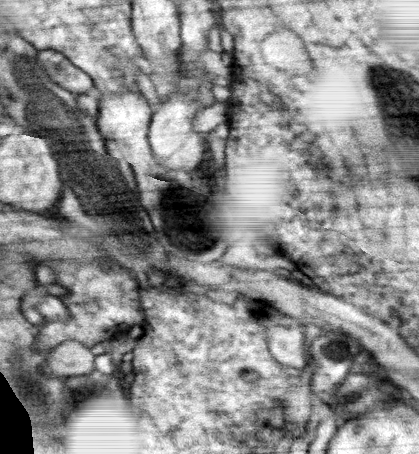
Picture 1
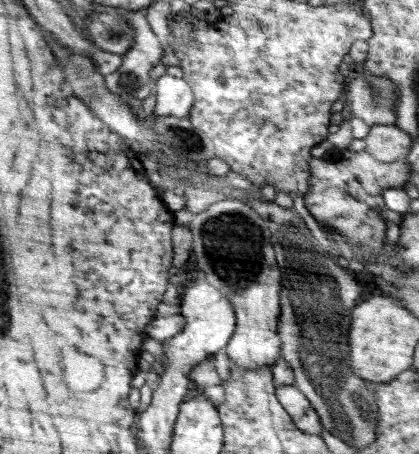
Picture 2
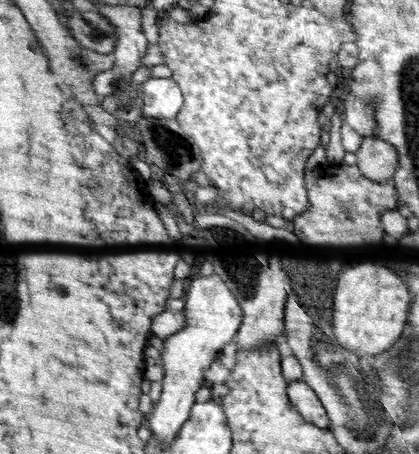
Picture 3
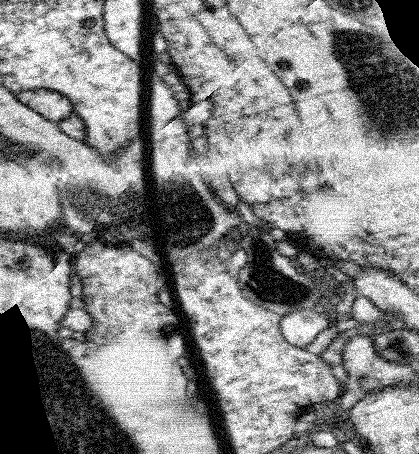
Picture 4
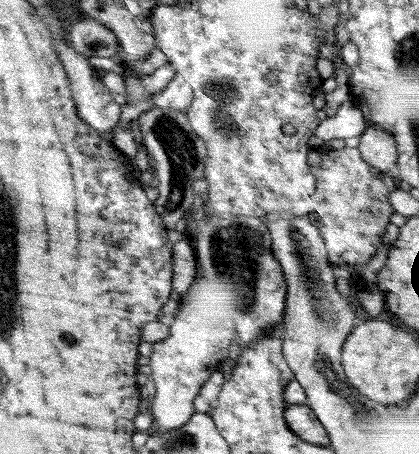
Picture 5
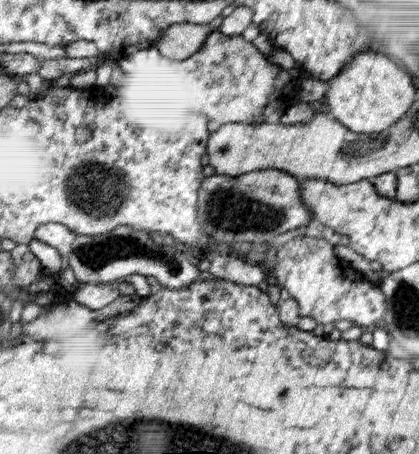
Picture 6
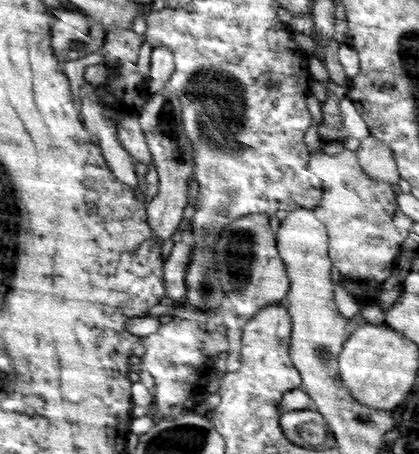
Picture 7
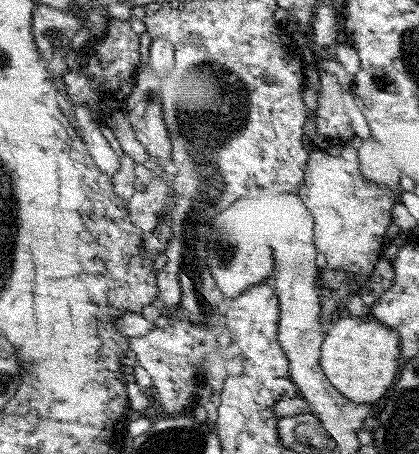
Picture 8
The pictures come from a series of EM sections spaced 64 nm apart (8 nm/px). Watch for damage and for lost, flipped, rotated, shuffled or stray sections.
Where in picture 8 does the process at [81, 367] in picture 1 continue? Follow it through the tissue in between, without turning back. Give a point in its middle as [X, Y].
[376, 162]

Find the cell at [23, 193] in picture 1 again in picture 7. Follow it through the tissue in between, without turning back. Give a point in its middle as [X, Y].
[378, 367]

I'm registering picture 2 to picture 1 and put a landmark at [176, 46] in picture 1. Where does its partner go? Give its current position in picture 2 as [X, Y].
[185, 404]

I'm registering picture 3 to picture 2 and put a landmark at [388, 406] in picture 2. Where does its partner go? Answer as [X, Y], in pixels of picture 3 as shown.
[377, 377]

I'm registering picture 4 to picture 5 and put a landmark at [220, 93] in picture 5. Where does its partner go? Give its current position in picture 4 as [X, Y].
[241, 346]

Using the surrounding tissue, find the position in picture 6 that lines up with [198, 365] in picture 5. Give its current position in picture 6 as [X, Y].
[334, 272]

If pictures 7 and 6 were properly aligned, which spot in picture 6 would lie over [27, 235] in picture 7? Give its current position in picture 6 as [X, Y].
[173, 414]

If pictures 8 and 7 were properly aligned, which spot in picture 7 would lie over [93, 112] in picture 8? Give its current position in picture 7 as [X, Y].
[108, 125]

